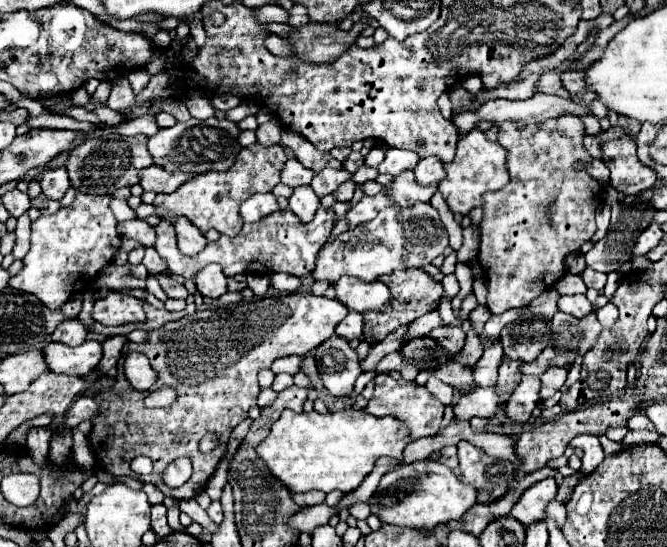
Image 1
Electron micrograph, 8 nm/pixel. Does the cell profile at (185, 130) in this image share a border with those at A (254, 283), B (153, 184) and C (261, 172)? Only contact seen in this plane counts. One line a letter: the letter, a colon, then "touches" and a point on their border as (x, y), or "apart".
A: apart
B: touches (173, 170)
C: touches (221, 171)

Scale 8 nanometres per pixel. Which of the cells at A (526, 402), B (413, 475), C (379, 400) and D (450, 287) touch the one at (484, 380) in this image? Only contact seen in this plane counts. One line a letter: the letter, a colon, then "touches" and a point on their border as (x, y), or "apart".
A: apart
B: apart
C: apart
D: apart

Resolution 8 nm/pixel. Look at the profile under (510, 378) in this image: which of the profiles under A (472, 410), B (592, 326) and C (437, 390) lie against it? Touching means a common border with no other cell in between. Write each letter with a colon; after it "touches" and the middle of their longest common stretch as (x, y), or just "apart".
A: touches (498, 396)
B: touches (520, 370)
C: apart

